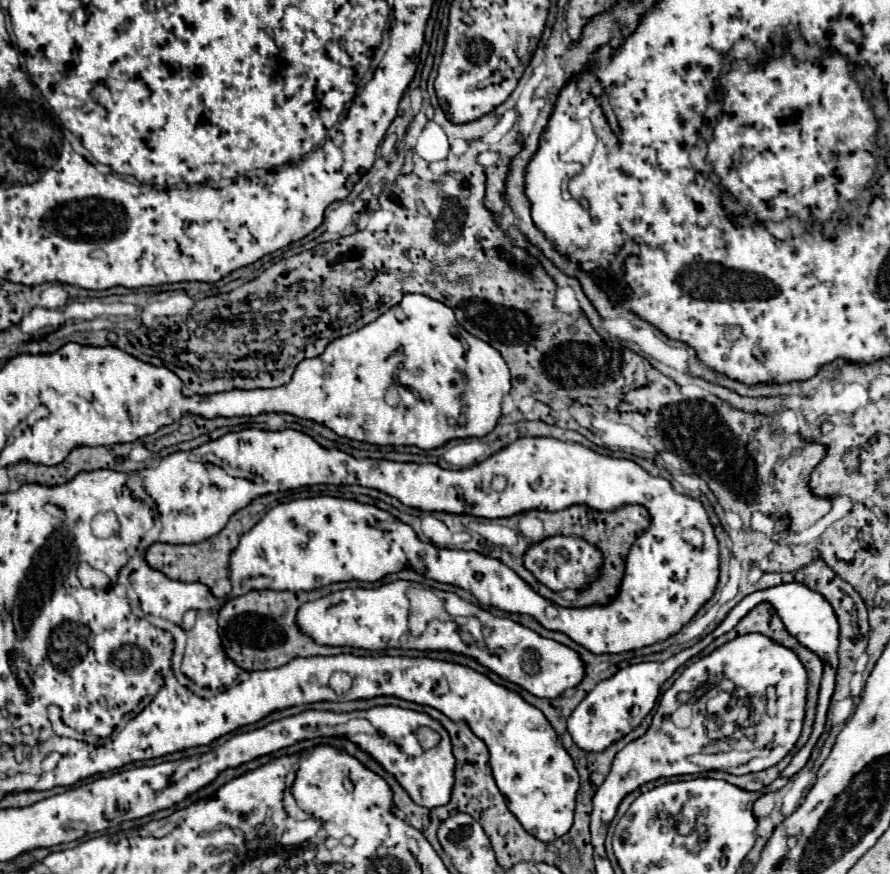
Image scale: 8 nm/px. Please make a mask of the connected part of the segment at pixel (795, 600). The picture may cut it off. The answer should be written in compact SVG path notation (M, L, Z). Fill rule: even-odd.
M780 584L780 586L774 586L774 588L766 588L766 590L758 590L756 592L756 606L760 602L770 602L780 620L784 622L786 630L802 644L806 646L808 650L816 652L824 664L828 664L828 668L824 670L824 676L822 676L822 684L820 684L820 698L818 698L818 712L816 712L816 720L814 720L812 734L810 734L810 740L806 742L806 746L802 750L798 750L798 754L792 758L792 762L784 768L782 776L786 778L792 778L796 772L802 770L802 766L808 762L808 758L811 757L812 750L816 745L816 740L820 738L820 734L824 732L824 724L826 724L826 712L828 712L828 706L830 706L830 700L832 700L832 694L834 694L834 688L836 688L836 668L838 668L838 620L836 620L836 614L832 610L832 606L826 602L826 598L814 590L810 590L808 586L804 584Z

